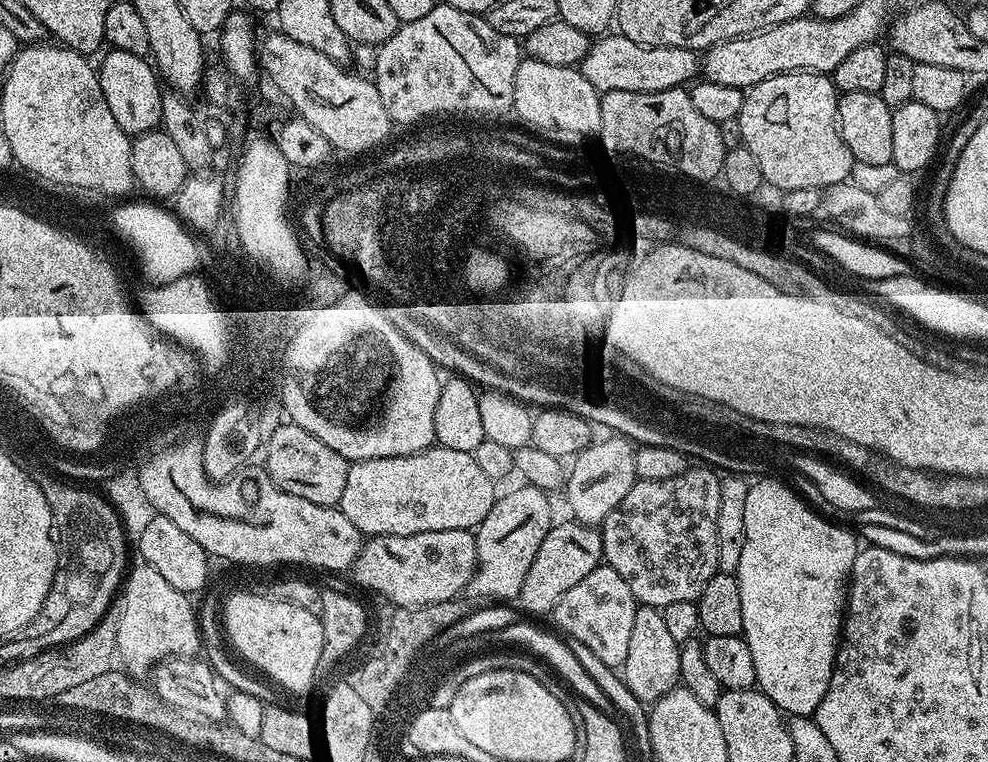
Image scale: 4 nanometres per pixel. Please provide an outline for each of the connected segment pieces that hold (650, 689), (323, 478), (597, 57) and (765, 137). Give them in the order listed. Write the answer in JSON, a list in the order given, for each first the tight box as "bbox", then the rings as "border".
[{"bbox":[622,607,680,702],"border":[[[637,607],[630,633],[630,647],[622,666],[625,686],[634,697],[643,702],[655,702],[680,684],[680,645],[669,633],[661,609]]]},{"bbox":[263,422,350,508],"border":[[[284,422],[281,428],[276,428],[266,440],[266,450],[268,453],[264,456],[263,467],[266,469],[270,479],[284,491],[286,494],[294,494],[298,498],[306,498],[306,502],[314,502],[318,506],[326,506],[327,508],[339,505],[342,498],[342,490],[346,490],[346,474],[348,473],[348,465],[350,463],[346,458],[342,458],[342,454],[334,454],[334,450],[330,450],[330,446],[326,446],[326,442],[318,442],[318,438],[314,438],[314,434],[310,434],[306,430],[302,430],[302,426],[291,422]]]},{"bbox":[578,34,702,94],"border":[[[604,34],[600,40],[591,45],[584,59],[580,61],[578,67],[580,73],[594,86],[596,91],[603,94],[610,90],[634,90],[635,92],[657,92],[658,90],[670,90],[671,88],[683,88],[689,82],[697,79],[701,71],[702,64],[697,53],[690,48],[679,48],[678,46],[658,46],[650,48],[646,44],[630,42],[630,38],[619,34]]]},{"bbox":[739,72,854,192],"border":[[[787,72],[766,78],[747,89],[742,102],[739,120],[743,147],[754,154],[765,181],[784,192],[803,188],[828,189],[834,183],[847,181],[854,163],[846,142],[836,124],[838,93],[835,84],[823,72]]]}]

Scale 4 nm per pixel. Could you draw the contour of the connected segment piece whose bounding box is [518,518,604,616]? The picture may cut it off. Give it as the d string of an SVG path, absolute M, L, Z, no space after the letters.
M567 518L553 523L552 528L542 538L542 546L538 548L538 555L534 558L534 566L530 566L526 574L526 582L522 582L522 590L518 597L521 609L533 612L536 616L555 613L558 602L562 602L562 594L568 593L571 588L590 570L601 567L604 559L602 550L602 534L599 527L580 524L575 518Z

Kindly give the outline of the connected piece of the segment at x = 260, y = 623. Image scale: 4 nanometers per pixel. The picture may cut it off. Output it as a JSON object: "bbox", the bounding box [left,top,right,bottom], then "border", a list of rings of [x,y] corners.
{"bbox":[222,591,324,693],"border":[[[252,591],[236,592],[225,599],[222,605],[223,629],[226,640],[234,649],[235,655],[245,665],[251,666],[257,673],[263,674],[268,680],[280,684],[285,693],[308,692],[316,680],[316,671],[321,671],[323,658],[324,632],[319,615],[302,610],[285,602],[270,602],[269,599],[255,596]]]}

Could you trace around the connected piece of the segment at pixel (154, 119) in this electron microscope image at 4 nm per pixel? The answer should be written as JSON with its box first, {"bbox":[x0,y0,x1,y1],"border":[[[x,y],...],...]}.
{"bbox":[98,48,164,138],"border":[[[117,48],[105,51],[103,56],[104,61],[98,64],[100,85],[102,94],[106,94],[106,106],[110,106],[110,114],[114,114],[118,126],[132,138],[157,131],[161,127],[164,92],[155,67],[145,57],[126,54],[126,50]]]}

